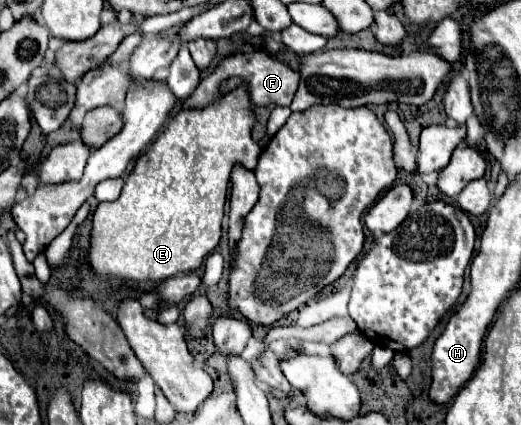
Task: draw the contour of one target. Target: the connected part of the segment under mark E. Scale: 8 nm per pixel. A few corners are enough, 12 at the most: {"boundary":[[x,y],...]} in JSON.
{"boundary":[[241,78],[181,110],[93,216],[99,276],[161,282],[221,236],[261,148]]}

